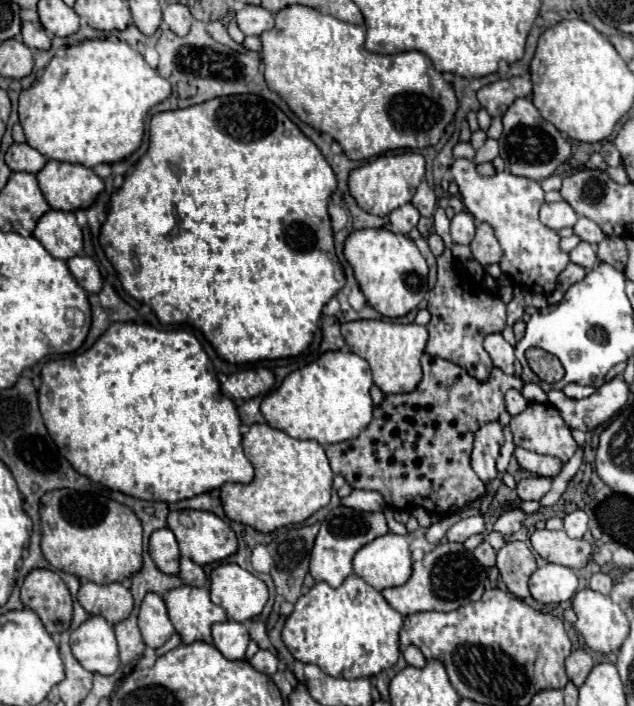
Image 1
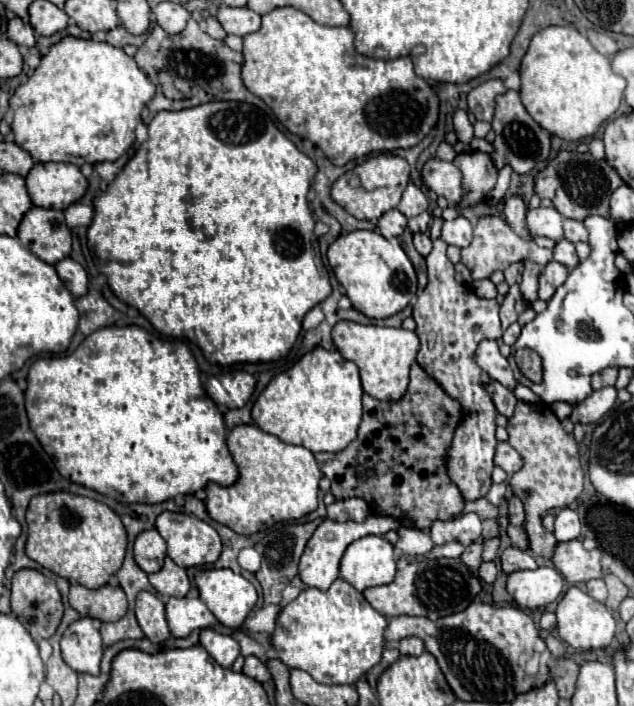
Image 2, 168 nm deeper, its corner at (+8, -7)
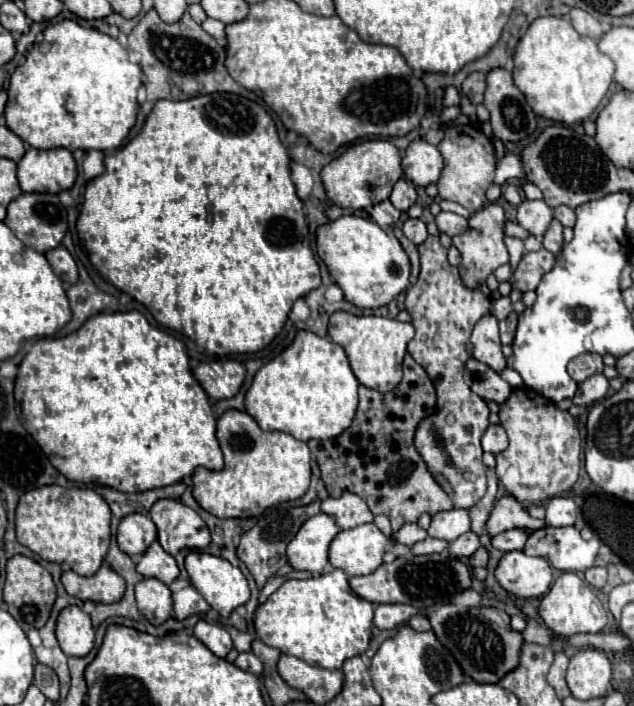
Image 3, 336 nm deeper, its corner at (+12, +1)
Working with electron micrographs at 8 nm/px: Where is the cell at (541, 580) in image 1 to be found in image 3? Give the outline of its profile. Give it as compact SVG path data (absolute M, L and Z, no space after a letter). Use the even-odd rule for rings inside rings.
M520 550L506 552L494 576L498 584L518 598L540 598L552 584L552 568L546 558L534 558Z

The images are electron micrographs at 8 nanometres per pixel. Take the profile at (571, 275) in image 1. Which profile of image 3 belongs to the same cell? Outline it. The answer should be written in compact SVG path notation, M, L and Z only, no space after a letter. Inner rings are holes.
M538 250L538 252L526 252L522 256L522 260L518 262L518 268L514 270L510 284L514 290L526 292L526 290L536 290L536 286L540 284L540 278L552 270L556 262L556 256L548 250Z

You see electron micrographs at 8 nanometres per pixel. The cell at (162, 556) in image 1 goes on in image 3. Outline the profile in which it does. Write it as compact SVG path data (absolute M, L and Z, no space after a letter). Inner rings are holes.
M126 514L118 524L116 540L122 552L128 556L140 556L156 540L156 526L148 514Z

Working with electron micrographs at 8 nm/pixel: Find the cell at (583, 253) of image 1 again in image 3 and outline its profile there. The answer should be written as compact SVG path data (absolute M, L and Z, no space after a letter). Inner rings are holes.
M556 218L550 222L546 234L544 234L544 248L550 250L552 254L558 254L564 246L564 238L562 238L562 224L556 222Z

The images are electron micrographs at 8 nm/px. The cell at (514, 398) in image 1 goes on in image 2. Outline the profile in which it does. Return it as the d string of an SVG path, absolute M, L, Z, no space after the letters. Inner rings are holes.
M490 382L488 384L488 392L490 392L490 398L492 398L496 410L500 414L504 414L506 418L510 418L514 414L516 402L518 402L516 396L514 396L514 392L508 390L508 388L504 388L504 386L500 386L500 382Z

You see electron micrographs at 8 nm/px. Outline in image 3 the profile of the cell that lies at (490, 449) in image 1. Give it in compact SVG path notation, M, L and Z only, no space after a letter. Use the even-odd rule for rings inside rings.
M428 236L426 242L418 246L418 252L422 264L420 278L406 292L406 310L416 330L408 342L408 354L424 366L430 376L436 388L436 410L420 420L414 446L434 480L450 496L454 508L470 510L486 492L486 466L482 464L480 438L488 428L488 406L464 384L462 370L466 360L472 358L472 328L492 308L492 302L482 292L472 292L462 284L458 270L448 264L446 248L438 236ZM448 414L454 416L454 422L446 422Z

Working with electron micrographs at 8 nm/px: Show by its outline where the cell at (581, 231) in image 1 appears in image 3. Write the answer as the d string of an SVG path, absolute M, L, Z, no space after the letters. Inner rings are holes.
M556 206L554 208L554 218L556 220L560 220L564 226L574 226L574 222L576 222L576 214L574 214L574 210L572 208L568 208L568 206Z

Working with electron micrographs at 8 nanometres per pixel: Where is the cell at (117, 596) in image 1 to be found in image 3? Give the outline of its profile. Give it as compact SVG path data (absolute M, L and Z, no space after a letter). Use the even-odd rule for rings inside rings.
M106 564L90 578L80 576L72 570L66 570L62 574L62 586L74 598L92 600L92 602L106 602L106 604L118 602L126 590L124 578Z

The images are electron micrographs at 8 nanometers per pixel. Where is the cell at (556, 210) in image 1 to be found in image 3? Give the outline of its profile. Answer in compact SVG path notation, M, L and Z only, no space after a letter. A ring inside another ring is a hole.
M524 200L518 206L518 216L516 222L526 228L530 234L534 234L536 238L540 238L552 220L552 208L544 202L544 200Z

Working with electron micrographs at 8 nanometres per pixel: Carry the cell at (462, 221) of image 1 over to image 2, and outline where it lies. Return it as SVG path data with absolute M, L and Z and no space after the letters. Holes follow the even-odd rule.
M458 216L456 220L452 222L444 222L442 226L442 236L440 236L446 244L452 244L452 246L458 246L458 248L464 248L472 242L472 224L464 218L464 216Z

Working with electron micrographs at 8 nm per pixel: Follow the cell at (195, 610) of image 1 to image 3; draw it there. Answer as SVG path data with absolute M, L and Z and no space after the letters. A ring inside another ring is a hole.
M192 586L174 592L172 600L174 600L174 618L178 620L184 620L194 614L206 614L210 610L208 602Z

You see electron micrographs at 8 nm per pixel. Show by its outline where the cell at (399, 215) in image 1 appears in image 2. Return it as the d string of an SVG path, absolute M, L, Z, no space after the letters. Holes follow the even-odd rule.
M388 210L380 220L378 220L378 230L380 230L380 234L384 236L384 238L398 238L398 236L402 236L402 232L406 230L406 222L408 222L408 218L402 214L402 212L398 212L398 210Z

